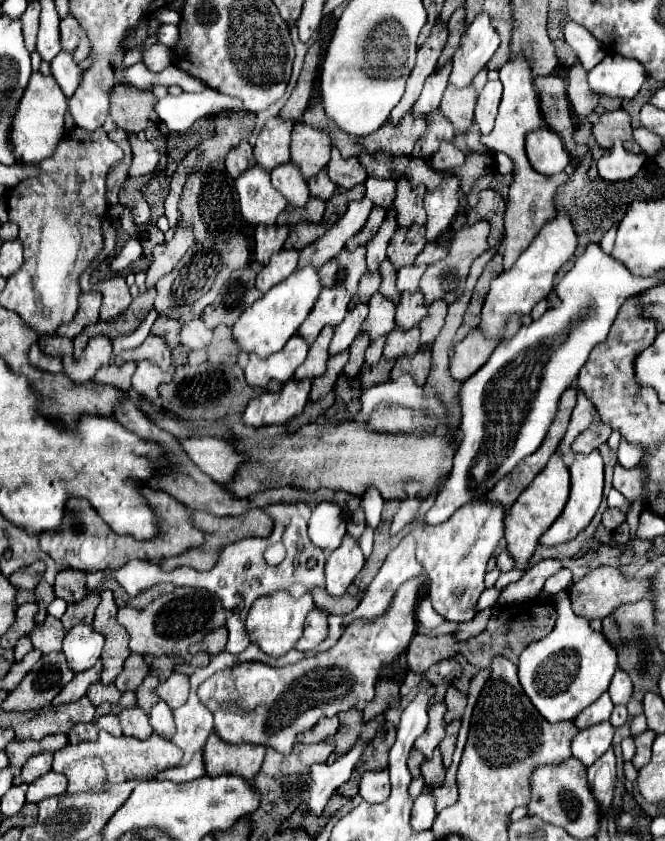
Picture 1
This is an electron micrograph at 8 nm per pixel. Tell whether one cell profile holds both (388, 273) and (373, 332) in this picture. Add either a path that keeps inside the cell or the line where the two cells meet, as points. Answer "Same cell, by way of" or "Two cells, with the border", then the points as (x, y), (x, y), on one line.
Two cells, with the border (379, 291), (384, 296), (391, 298), (391, 301), (397, 305)

